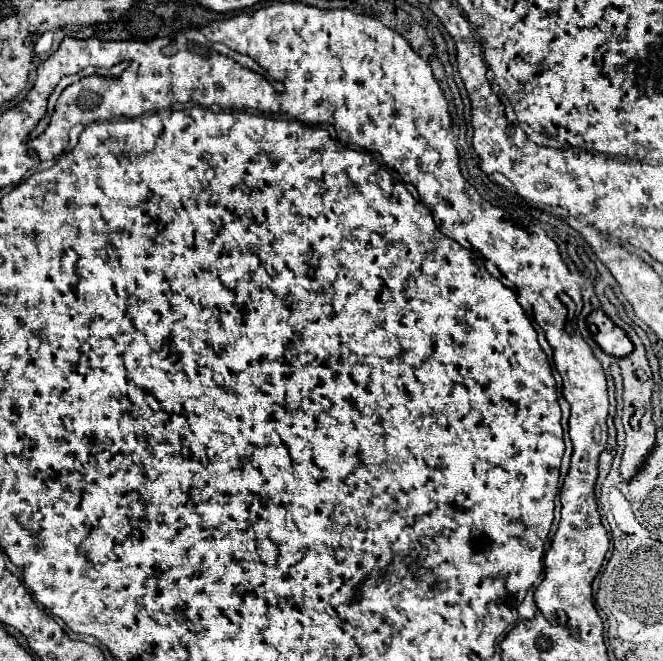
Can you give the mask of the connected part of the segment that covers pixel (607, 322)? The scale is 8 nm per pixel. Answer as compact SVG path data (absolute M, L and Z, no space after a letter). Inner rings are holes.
M595 310L589 314L587 318L587 326L591 330L593 340L611 356L627 356L633 350L631 340L627 338L627 334L613 324L613 320L603 312L603 310Z

